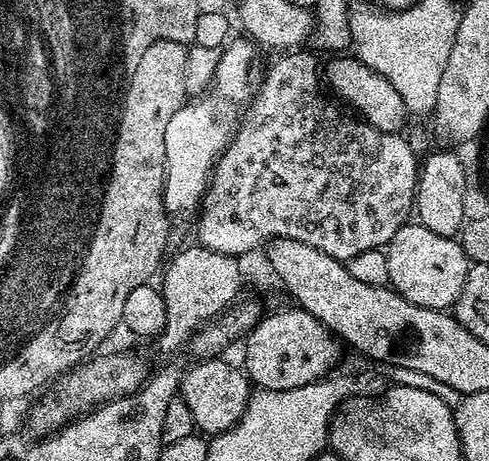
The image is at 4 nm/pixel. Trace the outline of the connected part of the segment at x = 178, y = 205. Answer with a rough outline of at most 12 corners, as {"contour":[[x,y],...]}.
{"contour":[[231,40],[208,94],[164,131],[167,214],[199,212],[264,76]]}

